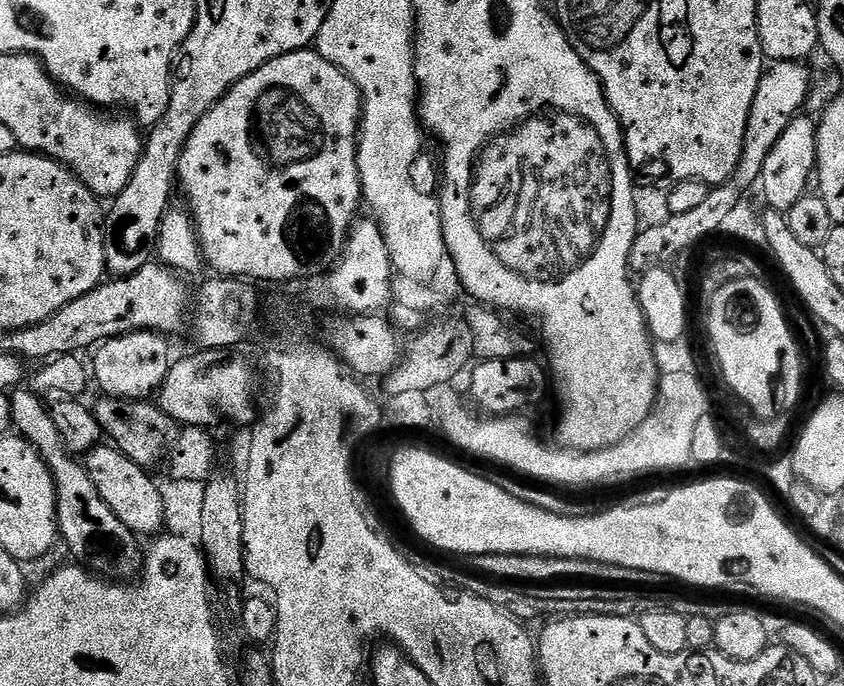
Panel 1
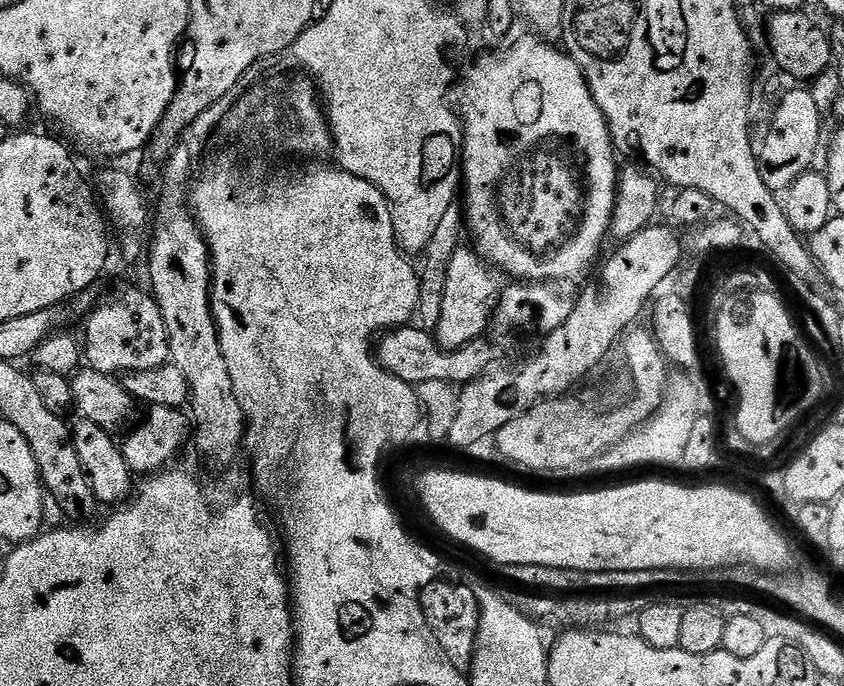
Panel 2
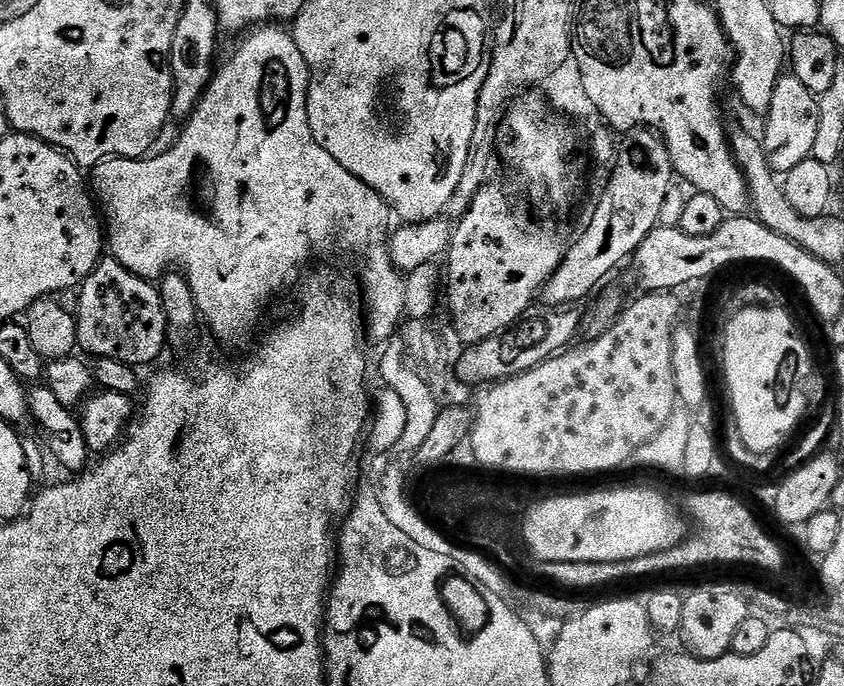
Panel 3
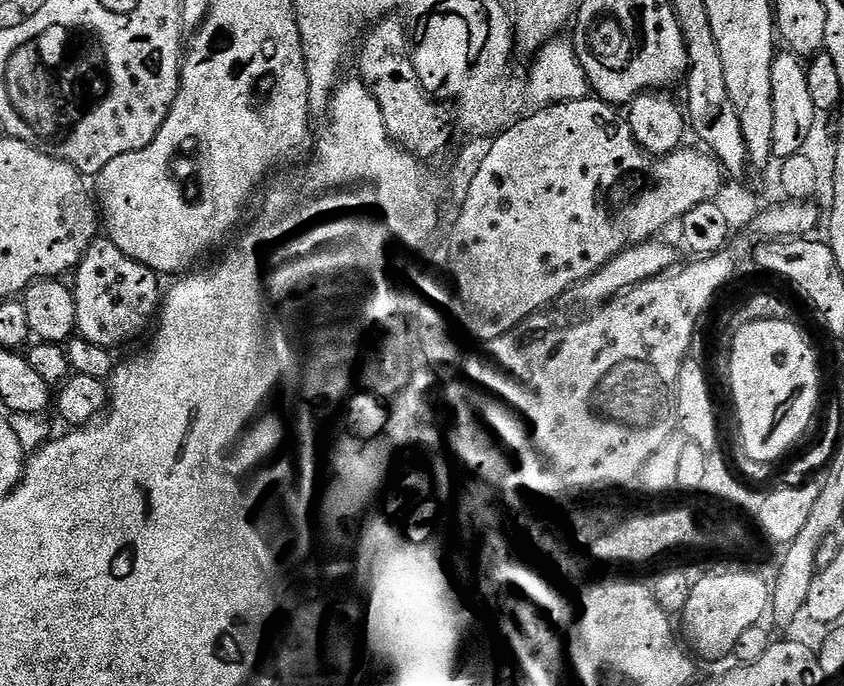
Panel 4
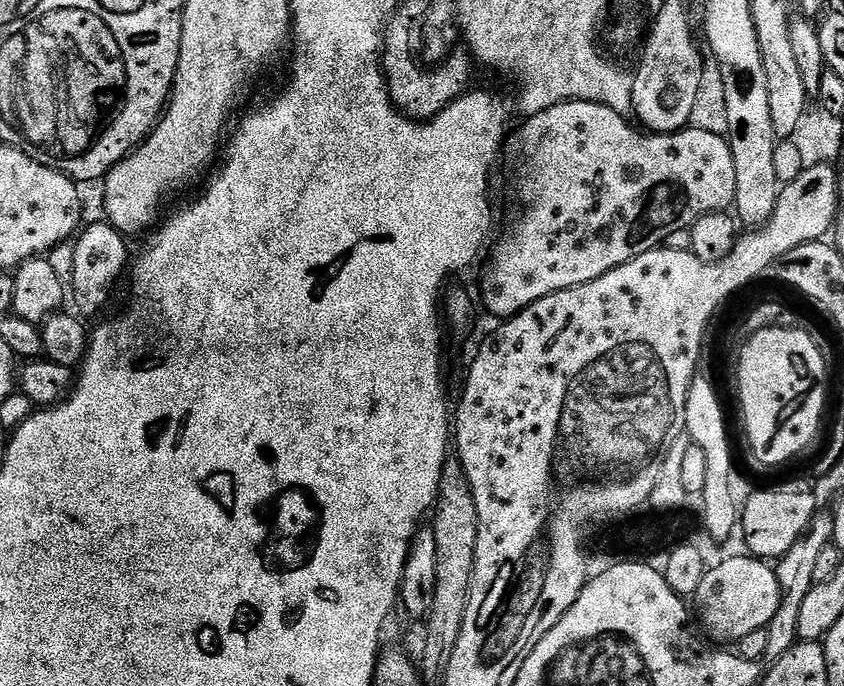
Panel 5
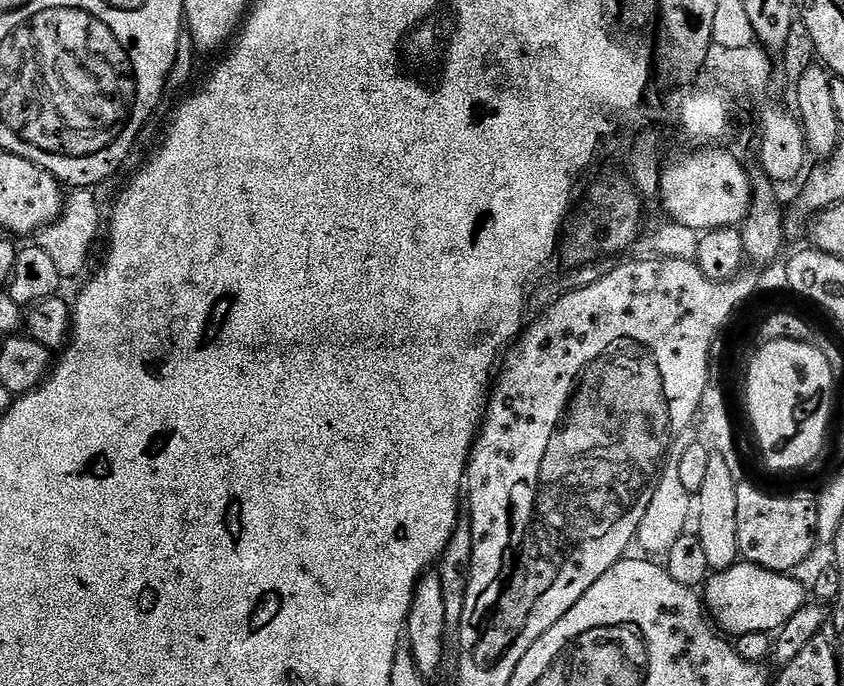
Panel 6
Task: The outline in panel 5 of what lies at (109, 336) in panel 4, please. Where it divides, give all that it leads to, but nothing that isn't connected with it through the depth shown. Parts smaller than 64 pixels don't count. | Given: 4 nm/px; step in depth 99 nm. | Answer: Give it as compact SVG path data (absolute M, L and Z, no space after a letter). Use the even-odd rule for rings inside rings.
M101 220L101 222L96 222L92 225L90 224L91 223L83 227L83 230L77 235L73 243L74 276L70 287L71 299L72 296L76 299L77 306L81 308L79 311L83 313L85 317L96 316L107 306L108 299L111 298L112 291L116 288L115 283L119 280L123 272L125 275L130 262L130 256L128 260L128 246L126 244L128 242L123 233L117 231L117 229L106 220Z

